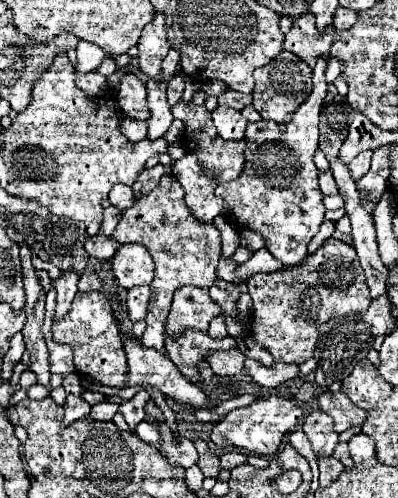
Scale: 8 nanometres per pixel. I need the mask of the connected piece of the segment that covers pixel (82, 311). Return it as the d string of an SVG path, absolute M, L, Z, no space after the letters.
M101 292L77 294L67 316L53 324L53 340L69 344L73 348L75 368L79 370L79 374L91 380L99 380L105 386L115 386L115 388L125 386L125 372L127 372L125 350L113 316L113 308L105 298L105 294Z

